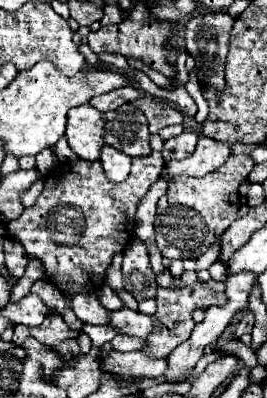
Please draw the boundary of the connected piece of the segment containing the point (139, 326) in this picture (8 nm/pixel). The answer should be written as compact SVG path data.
M123 308L123 310L113 312L113 316L111 316L111 326L119 328L123 334L147 338L147 336L157 328L157 322L155 322L153 316L149 316L149 314L141 314L141 312L137 312L137 310Z

